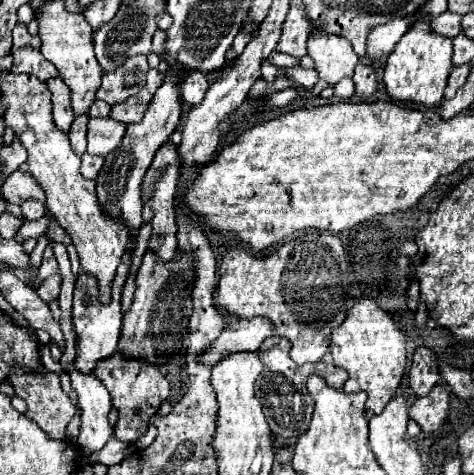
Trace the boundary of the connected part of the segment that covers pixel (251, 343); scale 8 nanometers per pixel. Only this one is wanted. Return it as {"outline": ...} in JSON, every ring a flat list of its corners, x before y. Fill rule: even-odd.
{"outline":[[264,318,234,320,206,348,206,352,198,356,198,362,212,368,224,356,228,356,232,352,256,352,256,350,260,350,260,344,264,342,264,338,268,338,272,334,274,334,274,328,272,328,270,320,264,320]]}

